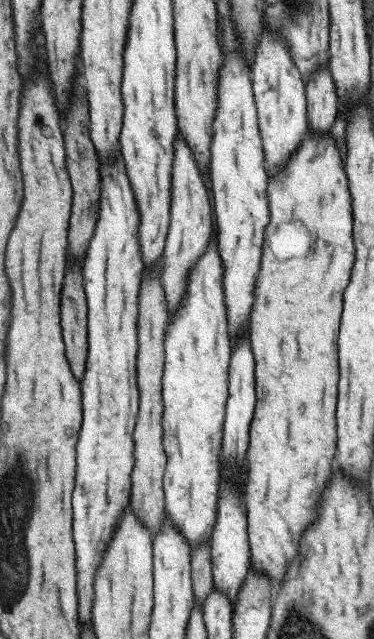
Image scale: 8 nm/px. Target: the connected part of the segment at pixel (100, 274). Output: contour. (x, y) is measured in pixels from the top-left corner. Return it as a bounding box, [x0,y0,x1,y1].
[71,161,141,623]

